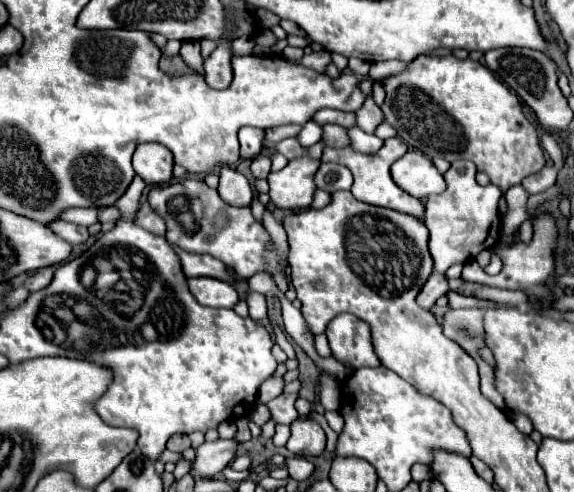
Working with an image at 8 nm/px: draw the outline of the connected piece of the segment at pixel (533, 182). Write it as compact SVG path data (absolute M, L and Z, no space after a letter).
M546 166L542 172L536 172L536 174L528 176L528 178L524 178L522 186L524 186L530 194L546 192L550 186L554 186L556 174L558 174L558 168L556 168L556 166Z

